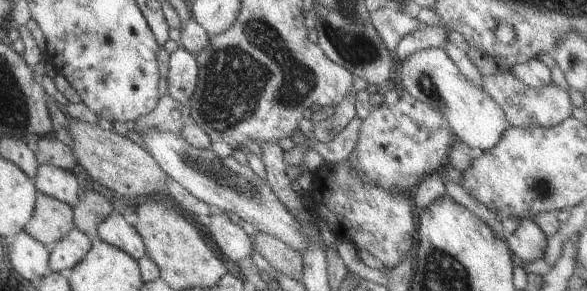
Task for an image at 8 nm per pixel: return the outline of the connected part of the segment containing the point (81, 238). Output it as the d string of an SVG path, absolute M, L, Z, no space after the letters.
M74 227L50 248L49 268L51 272L68 272L83 259L92 247L92 239Z

